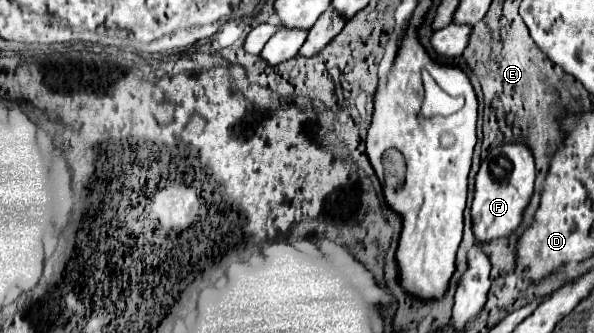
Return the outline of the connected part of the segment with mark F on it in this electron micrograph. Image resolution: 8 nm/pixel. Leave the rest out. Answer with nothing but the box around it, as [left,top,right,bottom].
[472,144,534,244]

